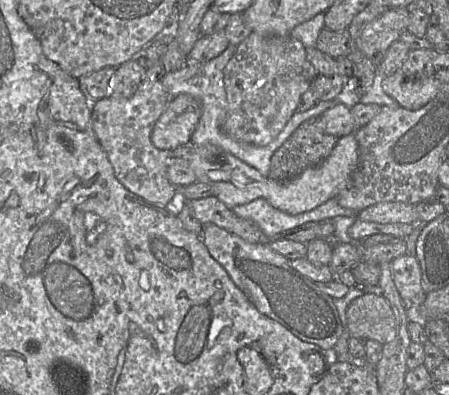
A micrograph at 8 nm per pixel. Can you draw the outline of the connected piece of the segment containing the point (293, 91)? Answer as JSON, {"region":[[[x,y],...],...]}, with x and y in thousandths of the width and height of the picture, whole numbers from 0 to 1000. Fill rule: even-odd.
{"region":[[[559,81],[526,122],[499,172],[499,220],[506,246],[506,284],[494,314],[494,334],[519,354],[592,370],[630,329],[659,284],[670,243],[690,223],[706,192],[695,162],[684,152],[677,114],[644,91],[581,91]]]}

